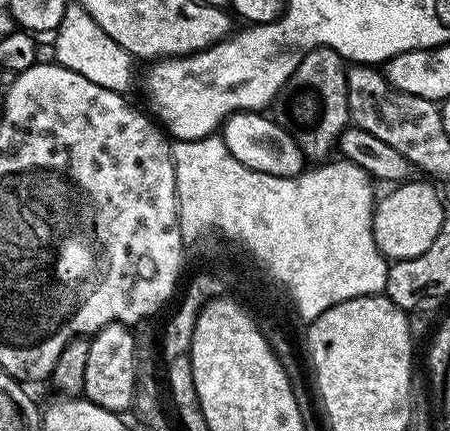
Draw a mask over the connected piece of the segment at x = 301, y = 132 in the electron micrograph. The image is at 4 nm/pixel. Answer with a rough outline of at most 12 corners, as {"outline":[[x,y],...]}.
{"outline":[[315,47],[270,108],[308,161],[349,126],[346,60]]}

